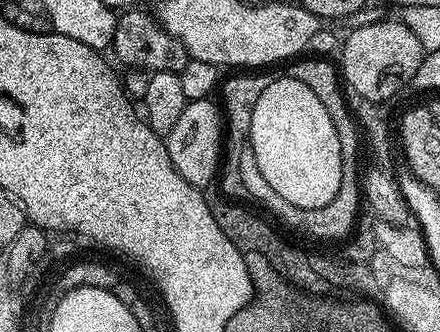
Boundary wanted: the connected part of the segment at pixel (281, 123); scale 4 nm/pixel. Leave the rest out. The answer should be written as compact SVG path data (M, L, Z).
M288 76L274 77L273 82L267 84L267 88L263 88L263 96L255 100L247 142L255 152L259 172L263 172L267 184L271 184L271 188L275 188L275 192L279 192L283 200L304 210L323 208L331 204L331 200L335 200L343 180L341 141L335 132L335 124L331 124L327 108L323 108L319 96L315 96L315 92L307 88L307 84Z

